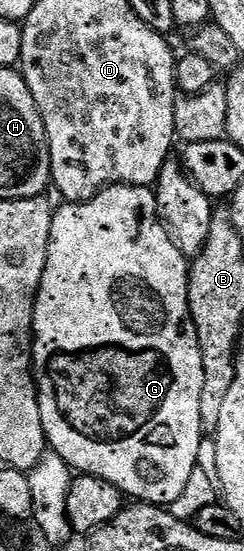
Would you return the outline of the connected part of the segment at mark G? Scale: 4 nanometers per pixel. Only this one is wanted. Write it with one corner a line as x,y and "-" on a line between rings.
110,185
94,199
64,203
61,206
52,215
46,271
42,275
32,316
32,367
36,391
40,395
44,435
48,438
51,452
59,455
77,474
102,479
137,502
169,507
185,490
191,472
197,467
198,449
202,440
200,404
204,372
198,331
188,306
189,258
176,246
168,226
161,221
156,208
156,195
151,188
143,185

